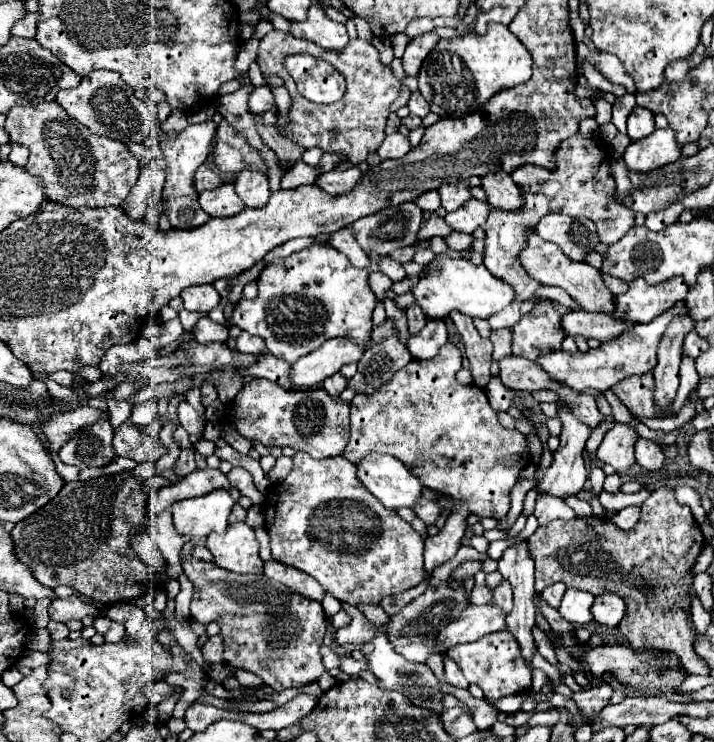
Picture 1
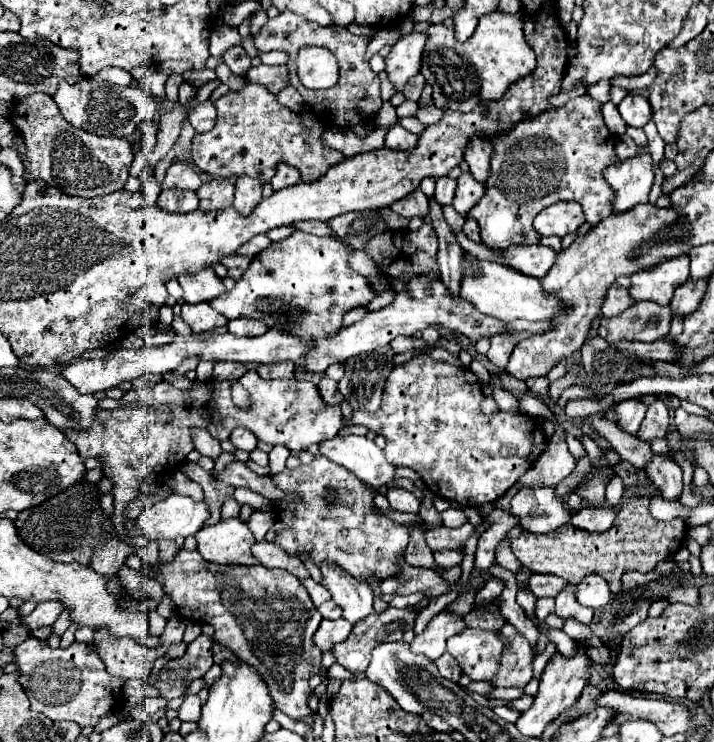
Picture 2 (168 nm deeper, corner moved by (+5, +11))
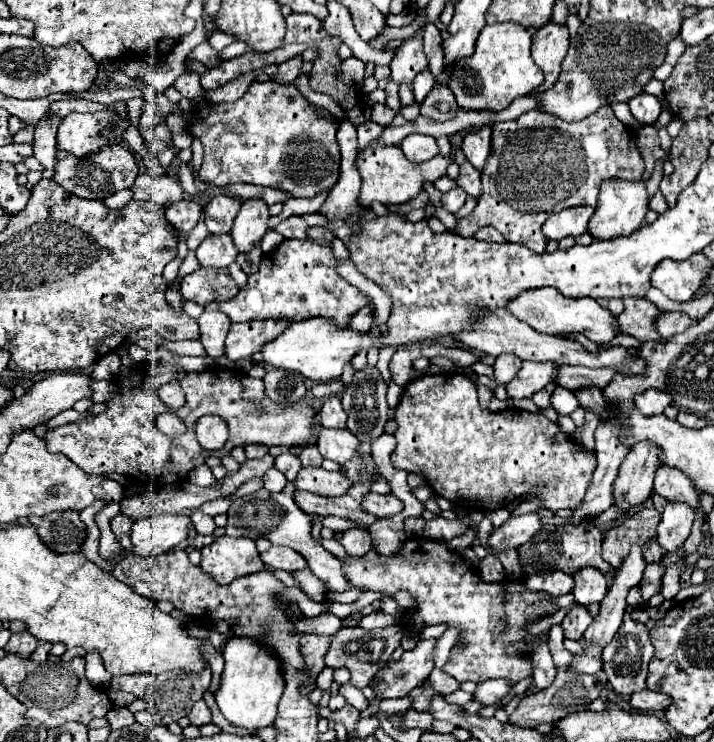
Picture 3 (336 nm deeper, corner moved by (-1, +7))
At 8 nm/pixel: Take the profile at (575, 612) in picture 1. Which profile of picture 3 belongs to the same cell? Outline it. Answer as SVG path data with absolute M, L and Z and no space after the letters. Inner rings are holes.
M574 606L562 620L562 628L564 628L564 636L570 640L576 640L582 644L582 634L584 630L592 624L592 616L588 614L588 610L584 606Z

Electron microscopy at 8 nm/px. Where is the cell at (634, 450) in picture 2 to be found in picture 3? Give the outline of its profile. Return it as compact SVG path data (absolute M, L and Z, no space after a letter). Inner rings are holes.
M660 466L654 478L654 492L664 496L668 502L686 502L692 508L698 506L698 494L688 480L686 474L678 472L676 468L670 466Z

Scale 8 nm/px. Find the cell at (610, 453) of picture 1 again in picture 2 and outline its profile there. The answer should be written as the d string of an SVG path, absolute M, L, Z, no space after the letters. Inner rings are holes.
M640 398L624 400L624 402L620 402L620 408L616 408L616 414L618 414L618 426L624 432L628 432L628 434L634 436L636 434L636 428L644 420L646 404Z

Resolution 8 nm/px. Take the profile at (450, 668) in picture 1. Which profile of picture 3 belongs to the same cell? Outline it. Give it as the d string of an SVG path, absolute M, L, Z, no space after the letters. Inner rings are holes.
M434 668L434 670L432 670L430 680L432 680L434 688L436 688L438 692L442 692L442 694L448 694L448 692L454 692L454 690L458 690L458 688L460 688L460 682L458 682L458 680L454 680L452 676L442 674L442 670L440 670L440 668Z

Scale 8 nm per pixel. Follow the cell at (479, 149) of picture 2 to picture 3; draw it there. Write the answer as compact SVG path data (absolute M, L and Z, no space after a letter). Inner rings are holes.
M482 126L478 132L466 129L466 136L462 140L462 152L466 154L468 162L476 168L482 170L488 156L490 156L490 126Z

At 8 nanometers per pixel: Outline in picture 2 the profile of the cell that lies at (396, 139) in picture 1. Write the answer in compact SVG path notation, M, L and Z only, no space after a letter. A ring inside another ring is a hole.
M396 124L388 134L386 134L386 146L392 150L412 150L418 144L418 136Z

